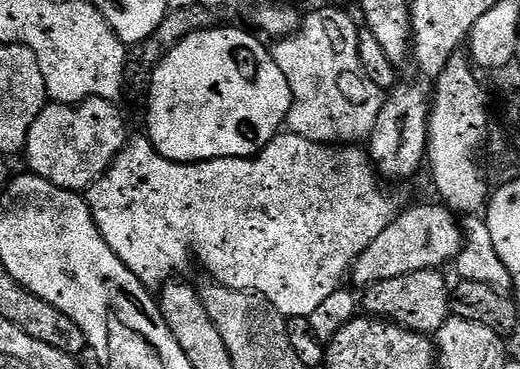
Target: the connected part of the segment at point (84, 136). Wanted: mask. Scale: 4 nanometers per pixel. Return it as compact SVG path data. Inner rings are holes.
M89 98L77 105L46 104L31 124L23 151L30 171L64 190L88 191L98 182L125 146L125 118L112 101Z

